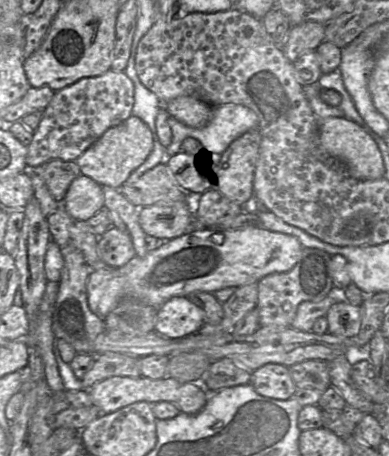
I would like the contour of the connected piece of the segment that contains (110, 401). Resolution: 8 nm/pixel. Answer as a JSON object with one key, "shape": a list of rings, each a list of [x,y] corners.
{"shape":[[[114,376],[97,382],[89,391],[101,414],[108,414],[136,402],[147,402],[151,405],[158,402],[175,404],[181,413],[194,415],[200,412],[210,395],[200,383],[183,383],[170,377],[150,379],[147,377]]]}

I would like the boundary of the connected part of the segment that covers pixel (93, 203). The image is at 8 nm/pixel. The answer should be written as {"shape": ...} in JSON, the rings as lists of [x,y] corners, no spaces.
{"shape":[[[81,174],[70,184],[60,206],[73,218],[87,221],[103,209],[103,187]]]}

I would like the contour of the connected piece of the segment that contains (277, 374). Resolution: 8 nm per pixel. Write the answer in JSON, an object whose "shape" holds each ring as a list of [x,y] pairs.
{"shape":[[[268,363],[251,372],[250,384],[261,396],[288,400],[297,388],[291,378],[289,368],[275,363]]]}

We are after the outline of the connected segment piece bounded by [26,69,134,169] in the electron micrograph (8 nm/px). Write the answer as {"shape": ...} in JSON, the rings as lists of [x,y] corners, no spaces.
{"shape":[[[111,69],[56,91],[27,146],[27,168],[42,166],[50,160],[75,161],[108,129],[128,119],[132,115],[133,104],[133,82],[124,72]]]}

